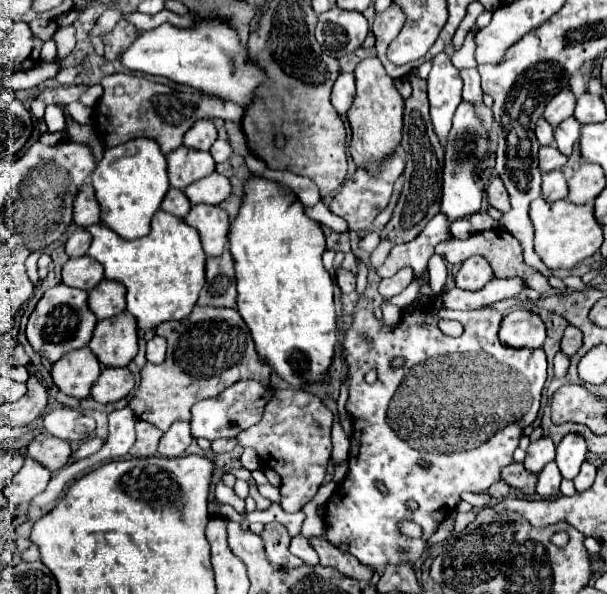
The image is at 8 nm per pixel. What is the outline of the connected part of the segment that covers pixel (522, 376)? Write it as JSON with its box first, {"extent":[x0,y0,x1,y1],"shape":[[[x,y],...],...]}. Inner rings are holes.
{"extent":[325,302,547,570],"shape":[[[413,302],[395,328],[383,330],[383,322],[377,320],[369,310],[357,310],[343,344],[349,364],[347,374],[351,378],[347,410],[351,414],[355,434],[351,434],[347,478],[325,504],[325,538],[331,544],[347,544],[349,554],[353,554],[365,566],[381,570],[387,564],[415,564],[425,552],[427,540],[455,510],[461,492],[487,490],[491,484],[499,482],[501,468],[513,462],[513,450],[519,446],[523,428],[535,422],[541,392],[547,380],[547,358],[541,348],[515,350],[503,346],[497,336],[501,318],[503,316],[491,308],[481,308],[475,312],[439,308],[439,312],[433,316],[427,306]],[[443,318],[459,320],[463,324],[463,334],[459,338],[445,336],[437,326],[437,322]],[[367,338],[373,342],[369,344]],[[397,356],[405,358],[403,368],[391,368],[391,360]],[[371,368],[377,370],[375,384],[365,382],[365,374]],[[421,458],[429,462],[430,469],[423,470],[417,466],[417,460]],[[377,482],[387,488],[387,494],[379,492]],[[407,500],[415,500],[419,508],[409,510]],[[405,518],[421,524],[421,538],[407,538],[397,530],[397,522]]]}

